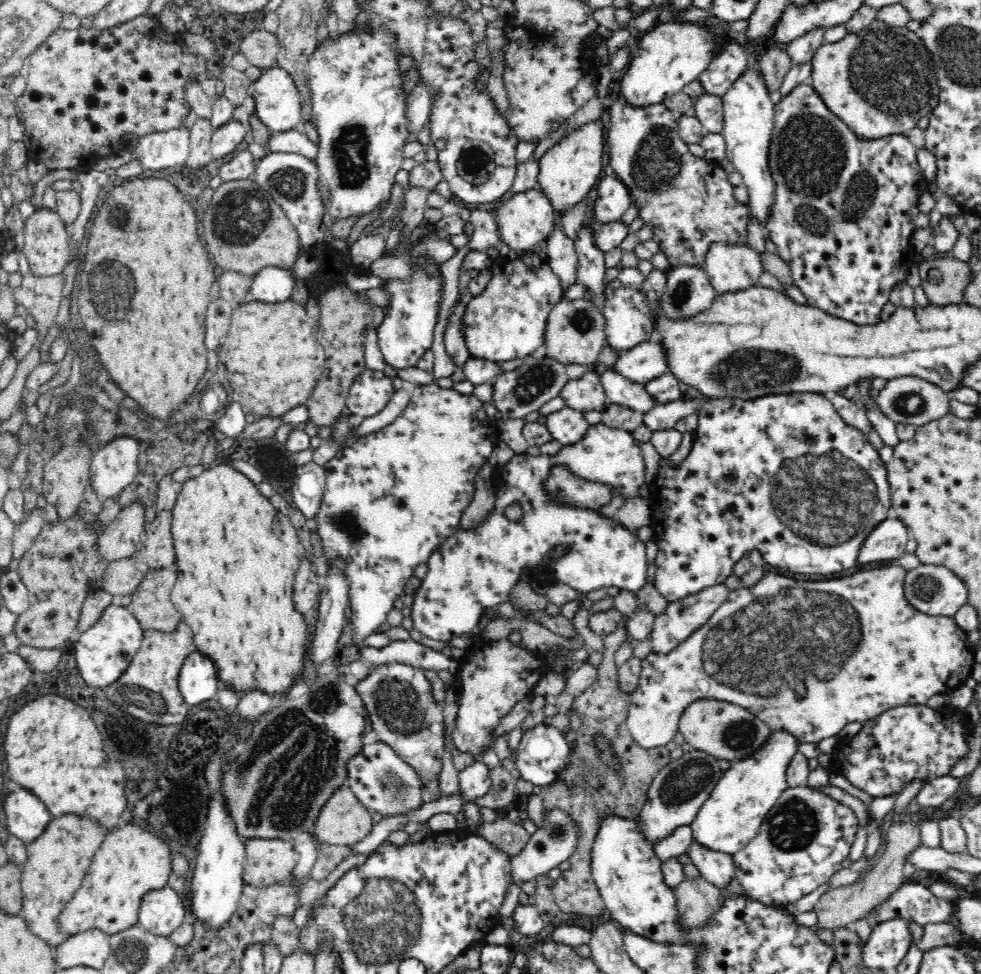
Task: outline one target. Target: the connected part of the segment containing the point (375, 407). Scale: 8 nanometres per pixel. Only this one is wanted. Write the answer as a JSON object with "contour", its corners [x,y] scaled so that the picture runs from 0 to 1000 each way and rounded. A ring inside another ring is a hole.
{"contour":[[[373,378],[364,386],[357,397],[354,421],[363,431],[386,425],[396,416],[404,400],[400,389],[391,381],[383,382]]]}

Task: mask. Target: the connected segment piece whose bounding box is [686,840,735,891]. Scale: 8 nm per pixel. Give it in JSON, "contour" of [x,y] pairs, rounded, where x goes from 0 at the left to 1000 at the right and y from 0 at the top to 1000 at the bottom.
{"contour":[[[707,862],[699,876],[705,887],[714,893],[714,901],[718,901],[737,915],[744,908],[749,897],[746,878],[726,873]]]}

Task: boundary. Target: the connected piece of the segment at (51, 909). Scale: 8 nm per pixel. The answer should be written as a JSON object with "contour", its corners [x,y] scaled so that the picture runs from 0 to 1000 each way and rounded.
{"contour":[[[64,836],[55,839],[47,852],[28,867],[28,883],[23,887],[21,902],[23,932],[19,939],[27,944],[29,954],[48,969],[61,971],[71,963],[60,954],[59,940],[81,914],[98,873],[110,855],[110,851],[93,840]]]}

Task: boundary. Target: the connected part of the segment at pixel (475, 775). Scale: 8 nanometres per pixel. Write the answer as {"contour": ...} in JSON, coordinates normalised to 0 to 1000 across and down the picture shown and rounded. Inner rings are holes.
{"contour":[[[483,780],[467,794],[467,801],[472,825],[485,825],[499,811],[499,790],[491,780]]]}

